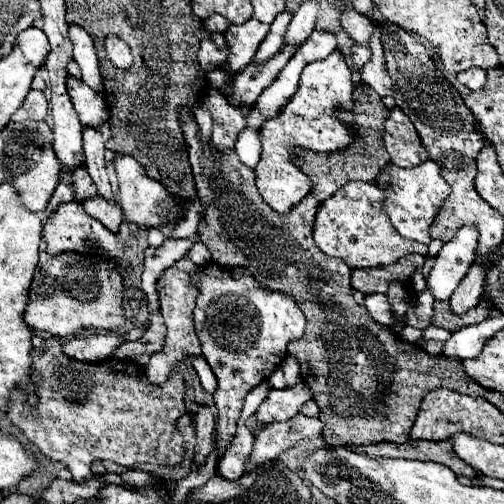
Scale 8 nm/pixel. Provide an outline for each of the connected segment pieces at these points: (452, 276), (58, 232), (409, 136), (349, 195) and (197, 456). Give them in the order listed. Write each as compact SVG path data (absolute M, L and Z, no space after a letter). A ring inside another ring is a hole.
M466 224L442 246L428 276L434 300L448 300L448 296L458 288L476 258L474 248L478 248L478 236L478 228L474 224Z
M66 202L60 204L48 218L42 220L44 226L44 240L48 244L48 252L50 254L58 254L58 252L102 252L108 258L114 258L114 262L118 266L126 266L126 262L122 262L124 258L124 242L120 242L120 238L116 234L112 234L108 228L102 228L102 224L98 224L98 220L94 220L92 216L88 216L84 212L84 208L76 202Z
M394 108L384 124L384 144L390 160L400 168L412 168L430 158L414 124L400 108Z
M350 182L324 200L314 222L314 240L326 256L344 260L350 268L380 268L398 262L406 254L428 256L428 246L402 238L384 212L384 190L374 182Z
M198 406L196 412L196 448L194 448L194 464L202 466L214 448L214 418L206 406Z

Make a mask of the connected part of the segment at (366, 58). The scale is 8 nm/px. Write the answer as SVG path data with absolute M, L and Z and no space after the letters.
M354 42L352 46L352 60L354 60L354 70L360 72L364 68L366 62L370 62L372 54L370 54L370 46L364 46L364 44L358 44Z

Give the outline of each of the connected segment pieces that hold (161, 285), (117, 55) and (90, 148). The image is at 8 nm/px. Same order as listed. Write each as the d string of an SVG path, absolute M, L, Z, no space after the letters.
M184 256L174 266L164 270L156 280L156 292L158 292L158 300L162 304L162 316L164 316L164 324L166 324L168 332L166 332L164 350L160 354L152 354L150 364L146 368L146 376L152 384L166 382L170 372L174 370L174 366L178 362L182 362L186 356L198 356L200 354L200 342L198 342L198 336L196 336L194 326L192 326L192 310L194 310L194 300L196 300L196 288L190 284L190 276L188 276L194 270L198 270L198 266L190 258Z
M110 40L106 42L106 52L108 52L108 58L110 58L110 60L114 62L114 66L118 66L118 68L130 68L132 54L130 54L128 44L124 44L122 40L114 40L114 42L120 42L120 44L112 44Z
M102 124L102 128L84 128L84 154L86 154L86 168L92 176L98 192L104 192L104 198L114 204L114 194L106 174L106 160L104 160L104 144L110 136L110 124Z

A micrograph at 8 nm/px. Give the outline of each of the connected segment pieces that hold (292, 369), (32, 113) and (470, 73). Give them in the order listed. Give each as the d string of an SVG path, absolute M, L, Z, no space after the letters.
M286 356L282 362L282 370L284 370L284 378L286 378L286 386L294 386L300 380L300 366L298 360L294 356Z
M30 90L24 104L22 104L22 108L12 116L12 120L14 122L20 122L20 120L44 120L46 110L48 110L48 102L44 98L44 92Z
M468 68L468 70L460 72L456 78L458 78L458 82L464 84L466 88L470 88L470 90L480 90L480 88L486 84L486 70Z

